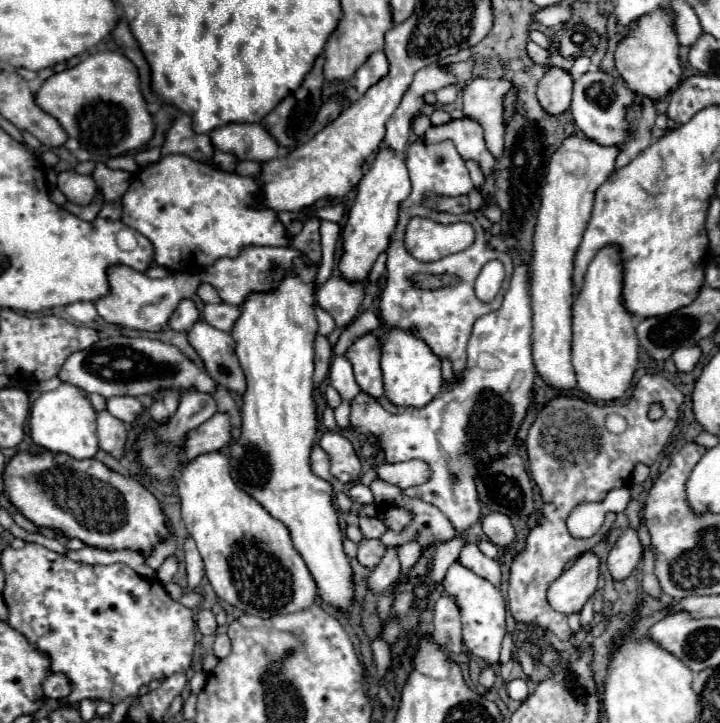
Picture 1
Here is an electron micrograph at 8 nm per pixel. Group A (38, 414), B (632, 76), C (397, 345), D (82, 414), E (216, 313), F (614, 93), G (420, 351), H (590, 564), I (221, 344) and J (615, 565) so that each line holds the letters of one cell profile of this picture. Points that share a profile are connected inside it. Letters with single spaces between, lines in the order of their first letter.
A D
B
C G
E
F
H
I
J

